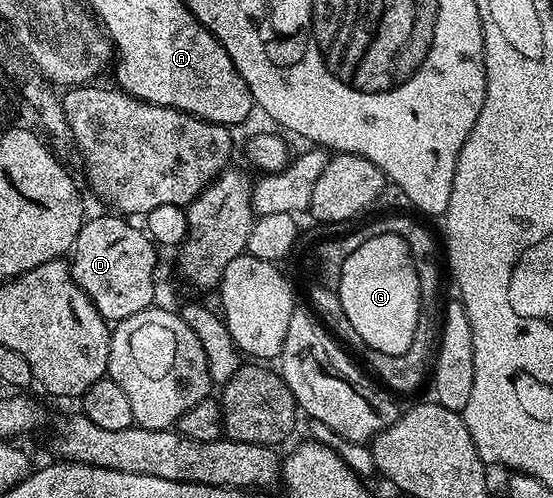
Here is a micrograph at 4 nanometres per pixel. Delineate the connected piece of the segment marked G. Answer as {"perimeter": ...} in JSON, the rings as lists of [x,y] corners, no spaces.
{"perimeter":[[[380,232],[364,237],[361,248],[357,248],[345,260],[337,279],[337,289],[341,308],[349,316],[349,324],[361,336],[367,350],[376,350],[382,354],[404,354],[415,339],[419,323],[419,295],[421,293],[421,275],[415,270],[415,258],[411,254],[411,245],[401,236]]]}

